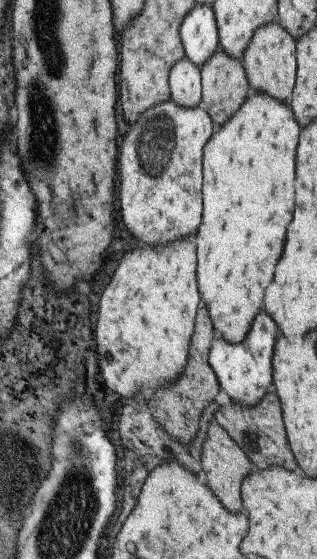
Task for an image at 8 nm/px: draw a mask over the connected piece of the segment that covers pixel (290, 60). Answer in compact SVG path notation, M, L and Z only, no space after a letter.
M275 22L259 27L252 34L241 60L251 92L263 93L275 100L285 102L292 95L296 79L295 49L294 38Z

